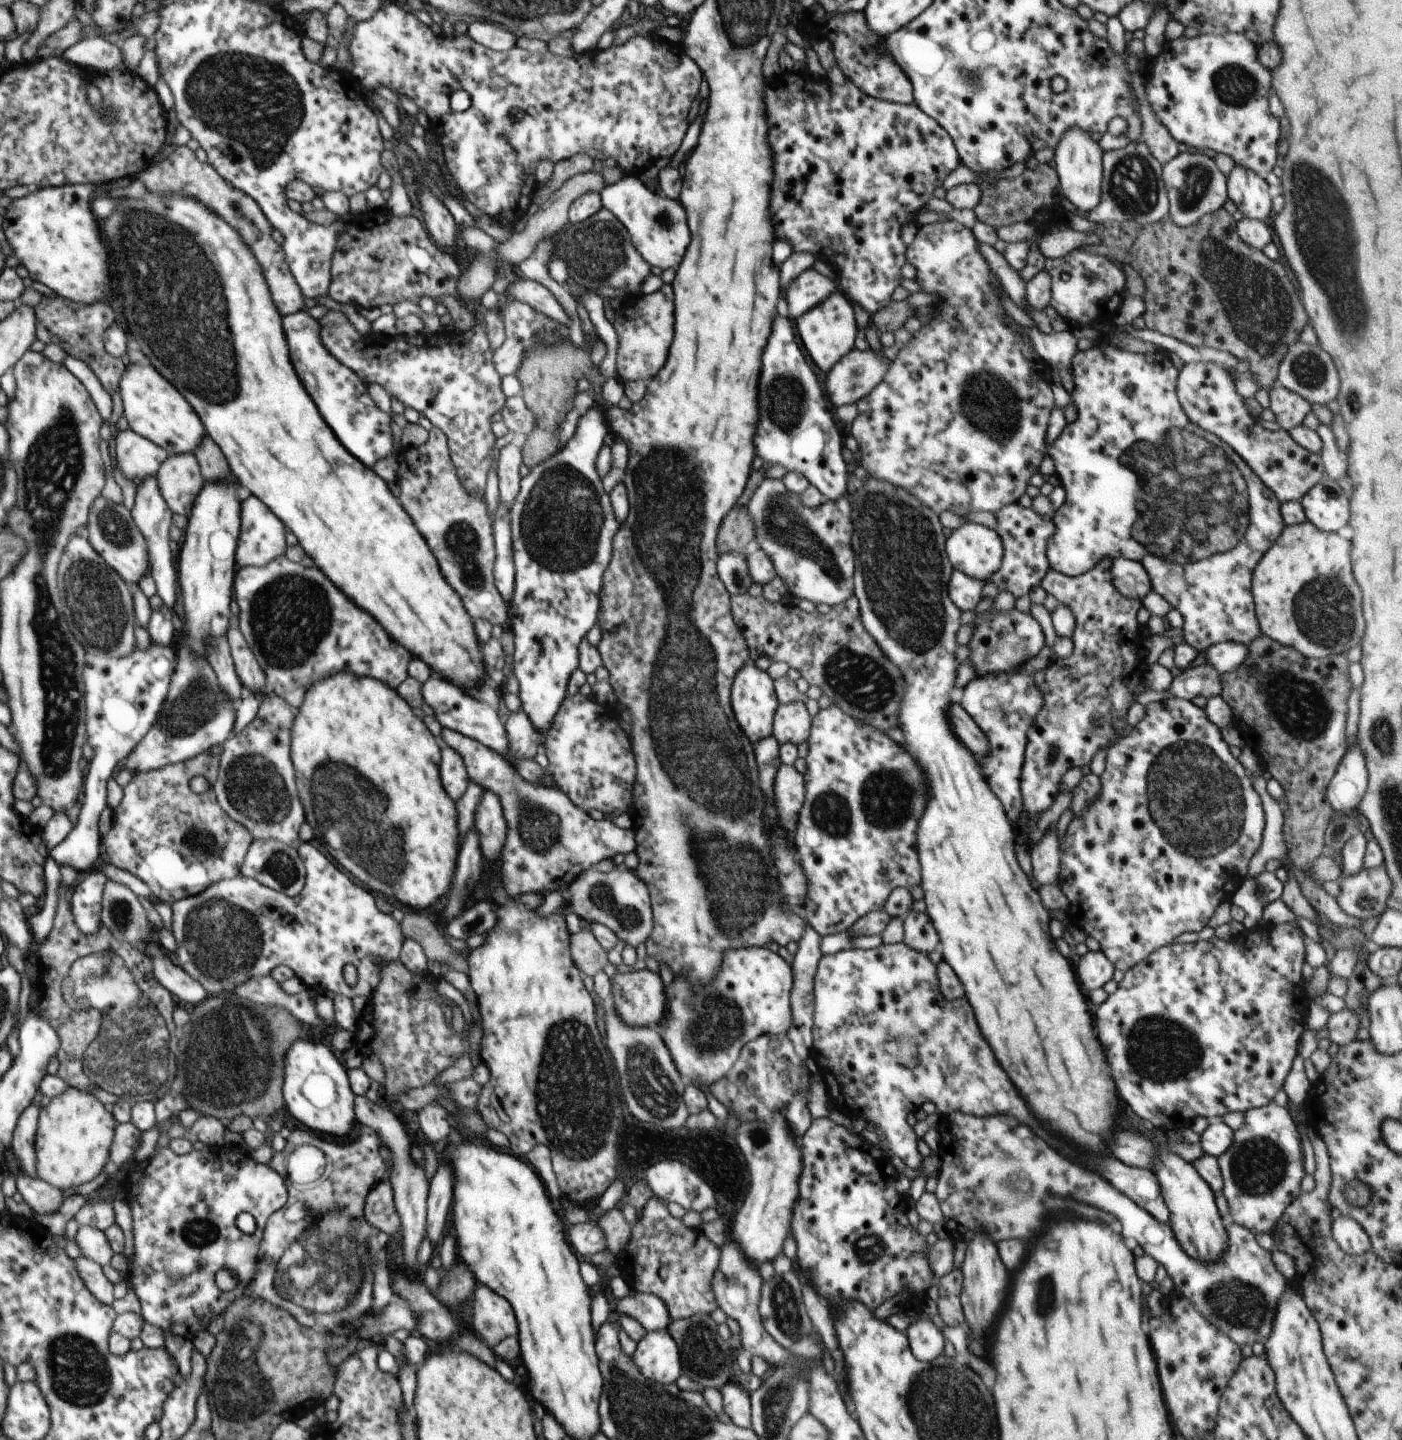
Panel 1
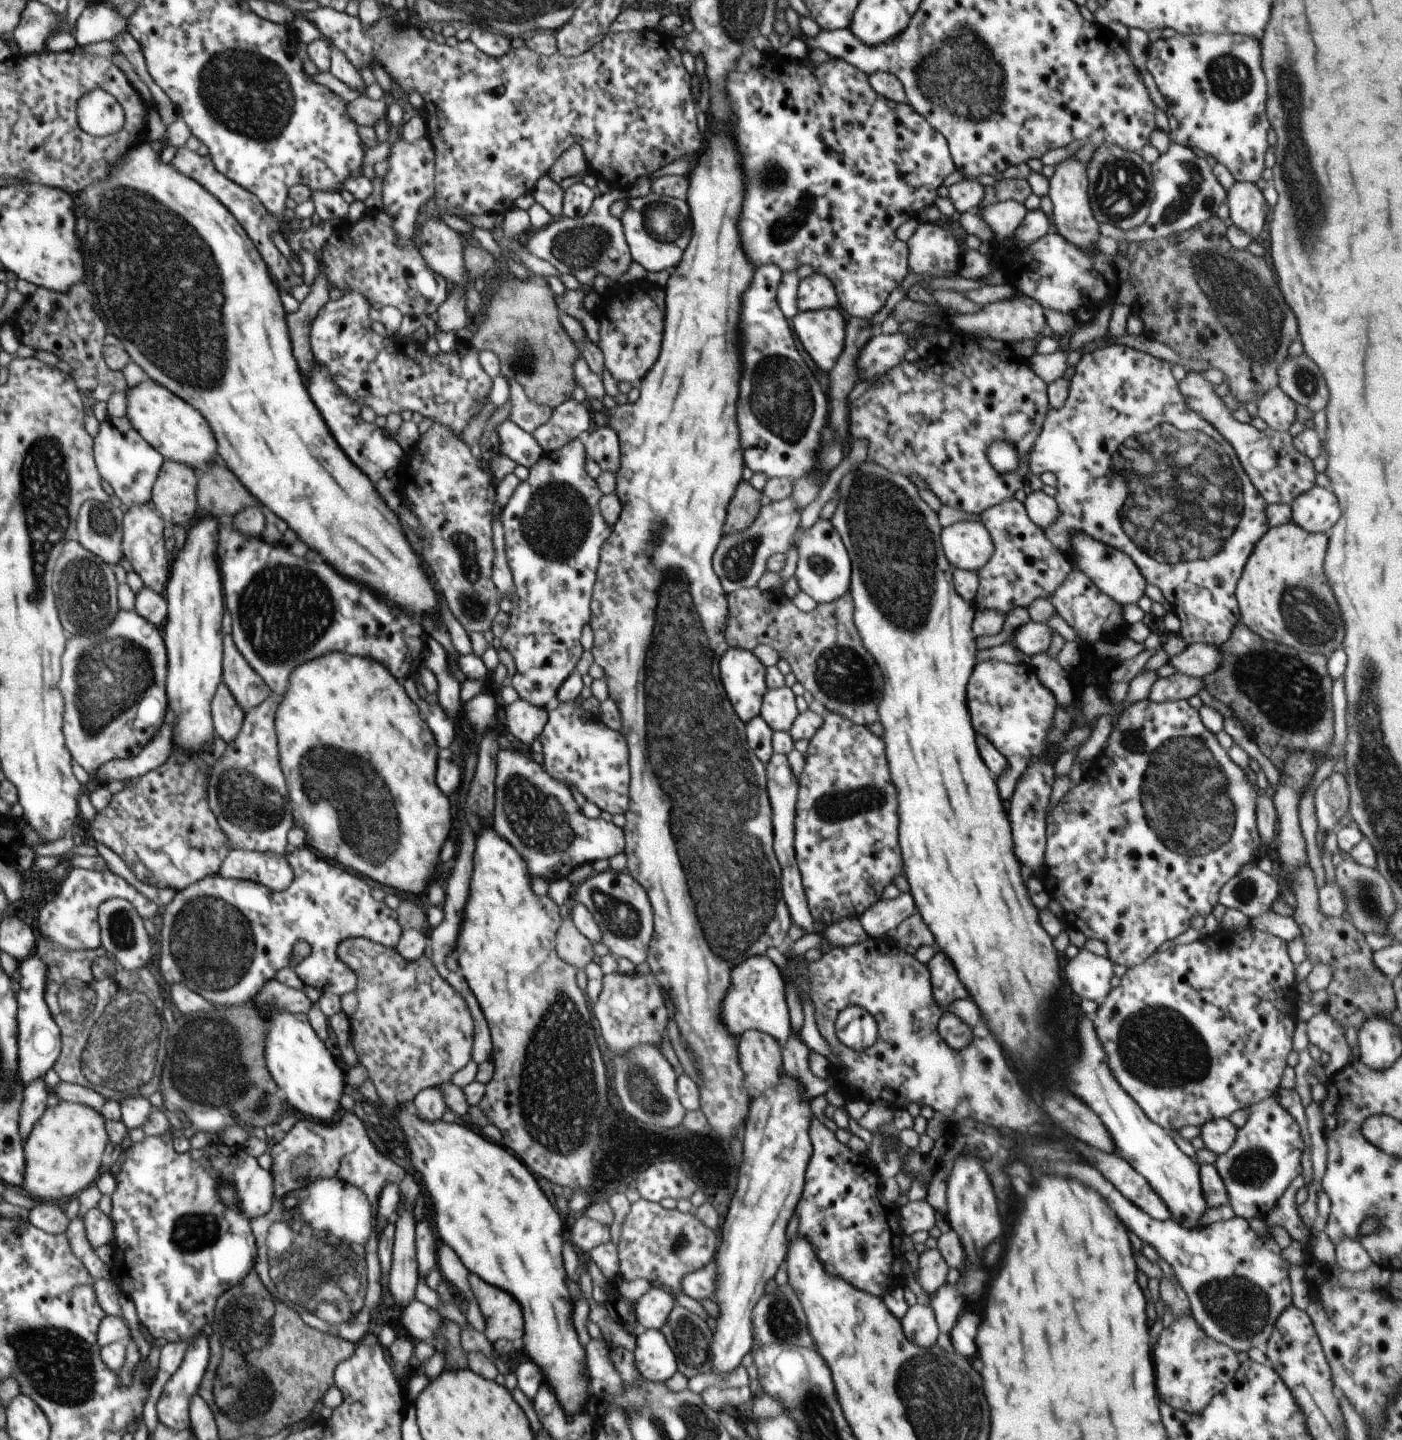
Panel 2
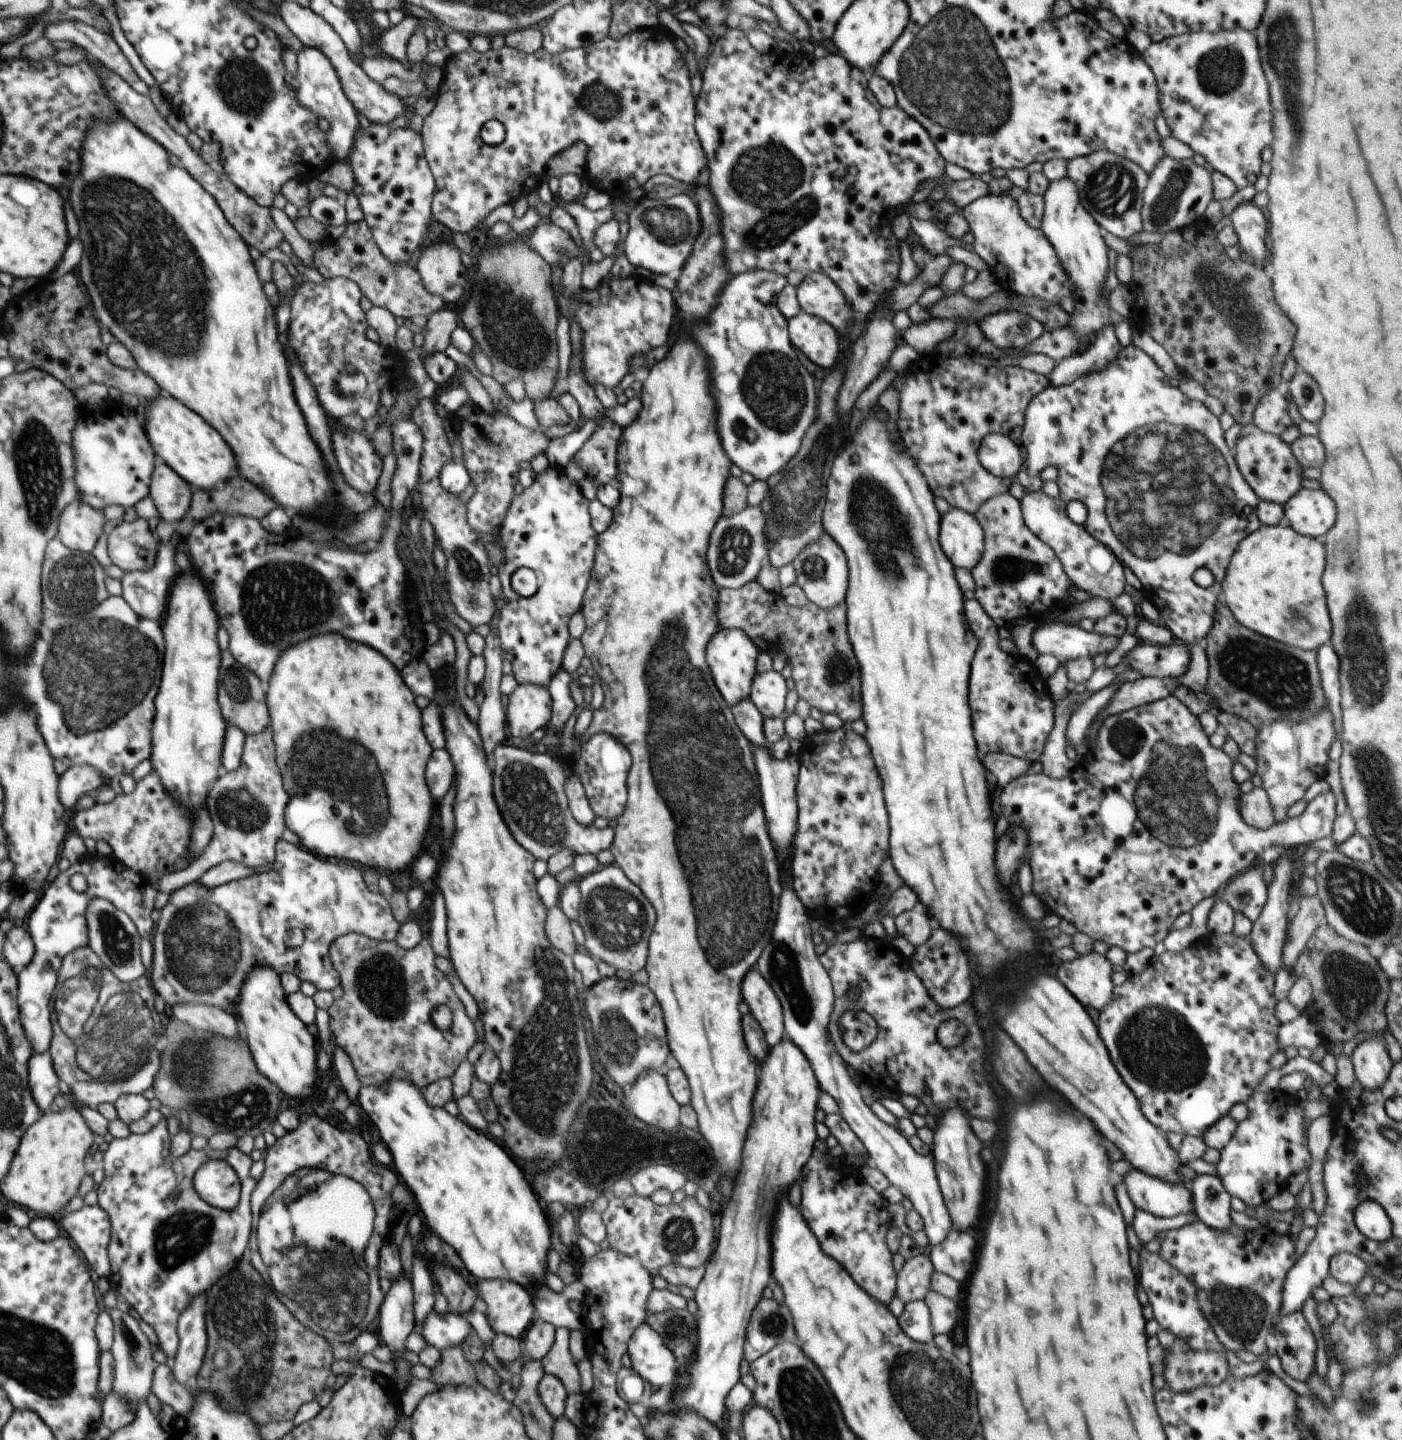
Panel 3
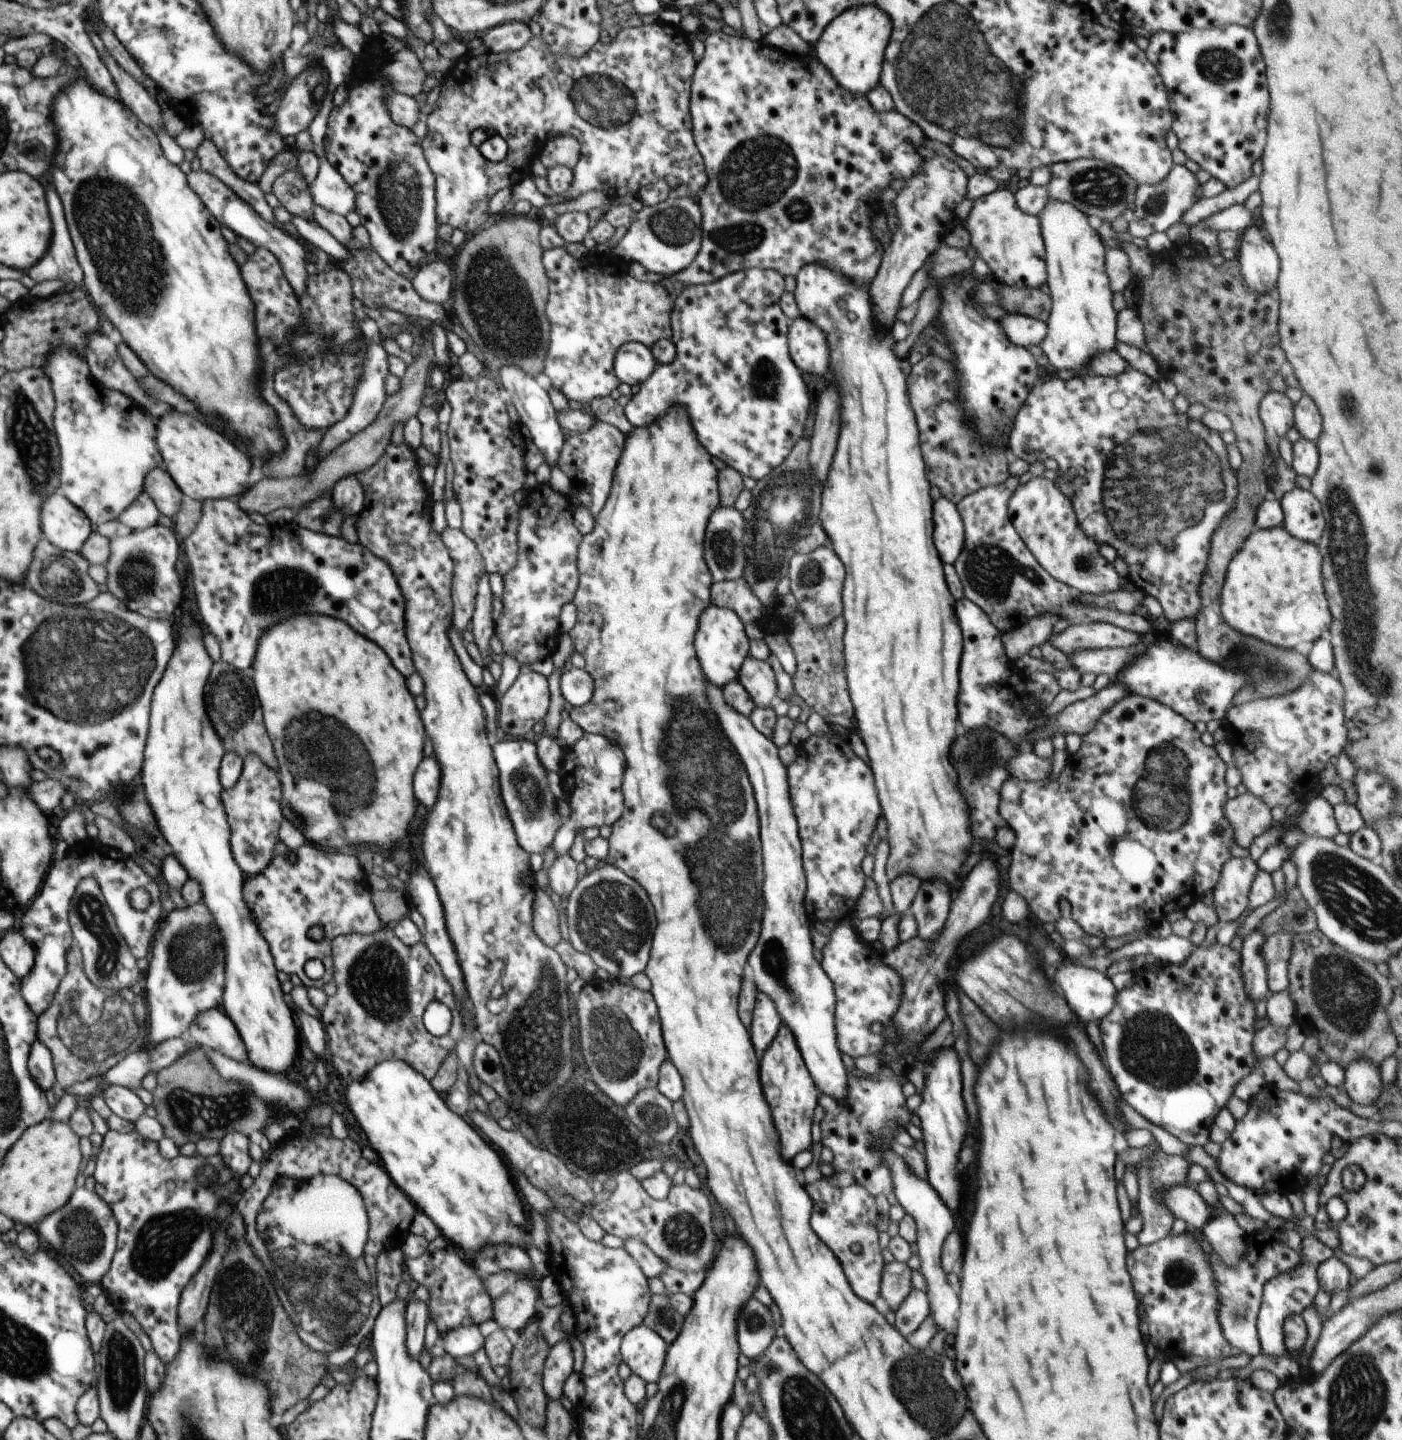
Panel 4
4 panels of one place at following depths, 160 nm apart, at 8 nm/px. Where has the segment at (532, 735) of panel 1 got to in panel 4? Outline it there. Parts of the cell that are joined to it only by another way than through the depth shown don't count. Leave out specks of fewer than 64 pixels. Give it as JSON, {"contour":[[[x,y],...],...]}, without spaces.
{"contour":[[[522,665],[520,674],[512,686],[503,694],[497,696],[497,721],[498,728],[504,730],[507,738],[524,739],[532,730],[536,722],[543,720],[550,704],[550,691],[548,690],[547,677],[537,673],[532,667]]]}

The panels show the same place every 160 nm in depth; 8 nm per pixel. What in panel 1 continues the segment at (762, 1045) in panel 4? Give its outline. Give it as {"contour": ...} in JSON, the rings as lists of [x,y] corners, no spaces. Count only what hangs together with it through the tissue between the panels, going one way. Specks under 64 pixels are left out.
{"contour":[[[730,947],[724,952],[724,958],[722,958],[721,967],[715,972],[713,981],[707,987],[701,987],[700,985],[691,985],[689,980],[680,973],[676,978],[666,983],[665,987],[665,1015],[659,1020],[657,1029],[660,1032],[660,1036],[664,1041],[664,1044],[670,1051],[672,1060],[681,1074],[684,1082],[690,1085],[712,1086],[714,1082],[720,1082],[720,1078],[724,1078],[725,1074],[728,1074],[728,1070],[732,1070],[733,1063],[736,1059],[740,1058],[741,1050],[744,1045],[755,1038],[758,1038],[763,1034],[787,1034],[790,1025],[792,1024],[790,993],[793,987],[793,972],[791,966],[784,961],[784,958],[780,957],[778,953],[770,951],[767,947]]]}

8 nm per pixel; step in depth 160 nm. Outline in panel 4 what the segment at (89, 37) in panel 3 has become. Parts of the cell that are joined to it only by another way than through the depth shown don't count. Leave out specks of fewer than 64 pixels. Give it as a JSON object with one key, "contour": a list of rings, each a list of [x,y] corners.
{"contour":[[[108,52],[101,53],[101,59],[110,71],[112,78],[118,87],[121,100],[145,125],[151,126],[154,130],[163,126],[160,105],[157,99],[153,99],[150,93],[131,74],[124,71],[115,61],[115,58]]]}

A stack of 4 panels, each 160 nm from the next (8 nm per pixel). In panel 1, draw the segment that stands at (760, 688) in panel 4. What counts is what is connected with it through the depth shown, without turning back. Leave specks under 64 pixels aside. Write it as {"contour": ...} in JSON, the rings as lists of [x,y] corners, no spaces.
{"contour":[[[796,700],[794,703],[778,705],[773,722],[773,737],[779,744],[792,743],[798,746],[811,735],[813,718],[806,705]]]}

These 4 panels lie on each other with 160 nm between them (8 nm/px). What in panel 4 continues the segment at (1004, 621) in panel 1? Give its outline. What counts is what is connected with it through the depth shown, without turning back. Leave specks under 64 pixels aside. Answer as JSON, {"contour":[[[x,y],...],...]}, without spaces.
{"contour":[[[1080,623],[1051,635],[1048,642],[1050,646],[1068,654],[1072,651],[1131,647],[1140,643],[1141,637],[1110,623]]]}

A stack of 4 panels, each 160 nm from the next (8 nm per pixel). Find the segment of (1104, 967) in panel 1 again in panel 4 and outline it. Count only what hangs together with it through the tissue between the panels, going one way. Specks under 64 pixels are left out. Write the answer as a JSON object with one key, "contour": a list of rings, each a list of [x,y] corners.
{"contour":[[[1065,961],[1057,966],[1056,980],[1060,980],[1060,990],[1062,996],[1066,998],[1066,1002],[1070,1004],[1072,1010],[1076,1010],[1078,1018],[1082,1022],[1090,1022],[1090,1020],[1100,1021],[1105,1017],[1115,1005],[1117,988],[1112,984],[1112,981],[1102,972],[1094,968],[1087,968],[1083,965]]]}

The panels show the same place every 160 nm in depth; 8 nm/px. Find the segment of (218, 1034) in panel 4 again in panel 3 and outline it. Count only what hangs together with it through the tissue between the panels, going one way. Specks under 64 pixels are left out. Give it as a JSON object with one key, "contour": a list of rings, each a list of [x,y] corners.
{"contour":[[[184,1003],[171,1008],[173,1016],[194,1028],[208,1029],[228,1038],[235,1037],[241,1029],[238,1018],[209,1004]]]}

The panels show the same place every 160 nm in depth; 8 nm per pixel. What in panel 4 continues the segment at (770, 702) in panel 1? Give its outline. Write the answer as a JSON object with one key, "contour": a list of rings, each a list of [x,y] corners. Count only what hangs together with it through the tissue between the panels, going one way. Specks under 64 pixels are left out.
{"contour":[[[710,605],[700,616],[699,629],[695,634],[695,651],[700,661],[705,680],[719,689],[739,677],[739,672],[745,658],[750,656],[749,638],[744,632],[745,624],[738,615],[724,607]]]}

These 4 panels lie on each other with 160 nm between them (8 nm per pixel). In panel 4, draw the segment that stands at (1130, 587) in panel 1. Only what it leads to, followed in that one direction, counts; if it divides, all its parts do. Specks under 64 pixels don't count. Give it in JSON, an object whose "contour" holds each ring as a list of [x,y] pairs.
{"contour":[[[1032,477],[1025,485],[1018,485],[1012,493],[1007,508],[1012,524],[1017,528],[1020,538],[1024,539],[1028,550],[1034,558],[1056,579],[1084,594],[1101,595],[1119,591],[1129,582],[1128,577],[1122,578],[1115,566],[1108,562],[1100,553],[1099,544],[1088,538],[1078,524],[1072,501],[1061,492],[1055,483],[1043,477]]]}

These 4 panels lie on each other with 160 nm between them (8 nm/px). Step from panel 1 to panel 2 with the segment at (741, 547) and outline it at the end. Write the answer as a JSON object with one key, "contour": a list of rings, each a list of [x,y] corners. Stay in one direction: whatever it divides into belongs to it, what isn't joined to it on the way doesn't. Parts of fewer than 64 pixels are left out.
{"contour":[[[742,480],[728,506],[724,535],[740,533],[750,527],[757,519],[763,503],[763,494],[752,483]]]}

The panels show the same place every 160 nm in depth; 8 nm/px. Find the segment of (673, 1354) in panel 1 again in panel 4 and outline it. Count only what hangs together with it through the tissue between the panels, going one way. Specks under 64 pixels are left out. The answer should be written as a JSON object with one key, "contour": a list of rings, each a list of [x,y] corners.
{"contour":[[[642,1323],[624,1335],[621,1355],[634,1374],[647,1383],[657,1383],[664,1370],[668,1347],[657,1332]]]}

